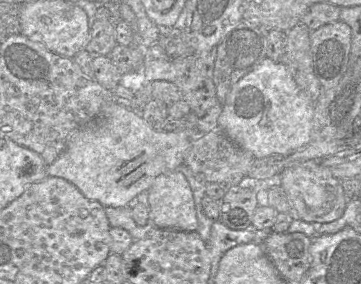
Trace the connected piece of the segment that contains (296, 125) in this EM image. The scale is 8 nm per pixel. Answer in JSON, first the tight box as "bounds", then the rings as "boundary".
{"bounds":[218,57,315,158],"boundary":[[[265,57],[232,87],[218,117],[218,129],[255,158],[287,155],[310,141],[314,106],[315,102],[297,85],[288,68],[280,61]]]}

